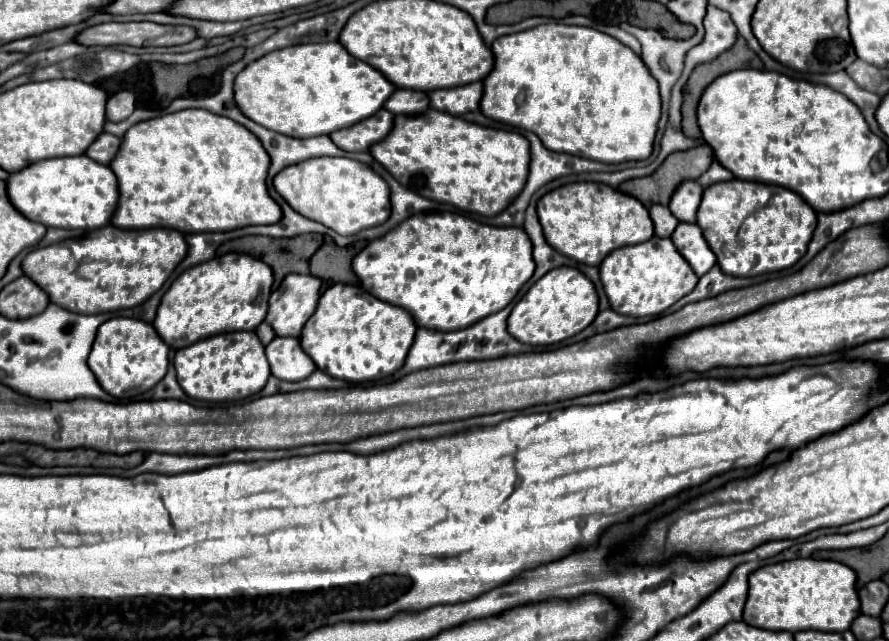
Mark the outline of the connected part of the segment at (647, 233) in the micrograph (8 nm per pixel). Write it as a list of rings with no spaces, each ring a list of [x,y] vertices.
[[[577,182],[577,184],[567,184],[553,192],[547,192],[537,202],[537,216],[543,226],[543,234],[547,236],[547,244],[551,244],[551,248],[555,248],[557,252],[563,252],[563,256],[569,256],[571,260],[587,266],[599,266],[605,260],[605,256],[609,256],[617,248],[643,244],[653,238],[653,222],[649,218],[647,208],[633,196],[613,190],[607,184]]]

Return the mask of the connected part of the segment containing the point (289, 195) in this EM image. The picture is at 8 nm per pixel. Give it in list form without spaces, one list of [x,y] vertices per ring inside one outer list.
[[[323,156],[293,164],[273,178],[273,186],[295,212],[325,224],[341,236],[379,226],[391,216],[387,182],[371,166],[351,158]]]

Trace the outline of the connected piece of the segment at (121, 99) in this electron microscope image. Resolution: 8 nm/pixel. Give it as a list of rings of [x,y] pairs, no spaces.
[[[129,90],[117,92],[107,100],[107,120],[121,122],[127,120],[135,110],[135,94]]]

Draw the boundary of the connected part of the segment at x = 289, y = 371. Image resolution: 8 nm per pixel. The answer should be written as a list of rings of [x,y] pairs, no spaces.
[[[273,338],[273,342],[265,346],[265,354],[271,374],[279,380],[299,382],[317,370],[317,366],[303,352],[297,338]]]

